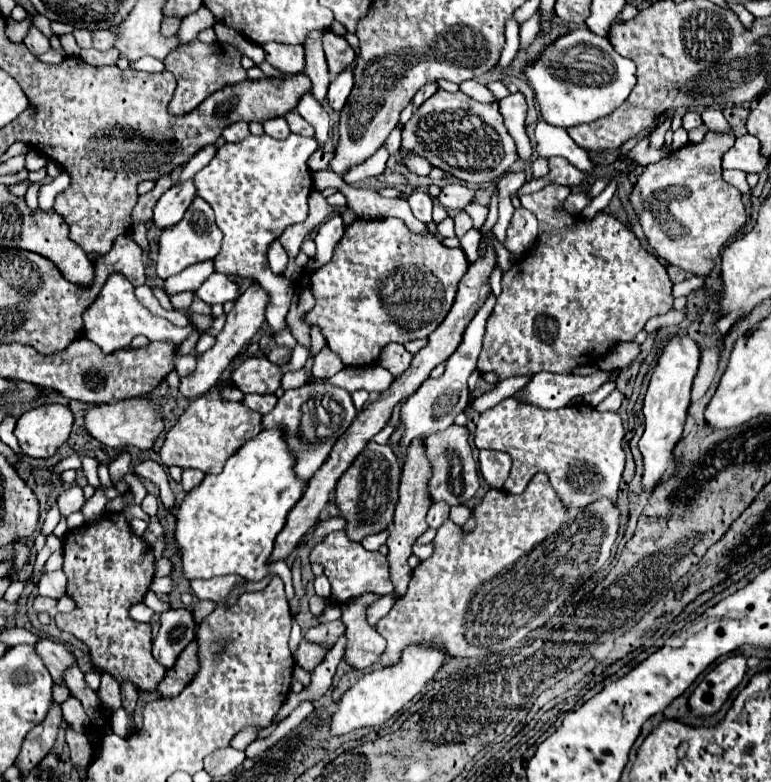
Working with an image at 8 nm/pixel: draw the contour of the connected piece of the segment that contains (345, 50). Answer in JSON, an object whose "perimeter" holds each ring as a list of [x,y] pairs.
{"perimeter":[[[332,31],[324,33],[322,45],[324,45],[324,53],[326,53],[330,75],[334,75],[334,77],[338,73],[342,73],[344,69],[348,69],[354,63],[354,59],[356,59],[356,53],[348,45],[348,41],[344,37],[332,33]]]}

